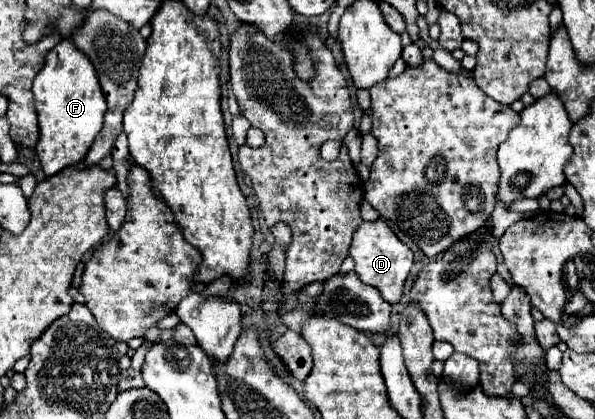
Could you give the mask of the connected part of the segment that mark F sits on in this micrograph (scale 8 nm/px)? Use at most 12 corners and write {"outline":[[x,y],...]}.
{"outline":[[63,38],[35,76],[35,150],[83,162],[107,110],[93,62]]}

